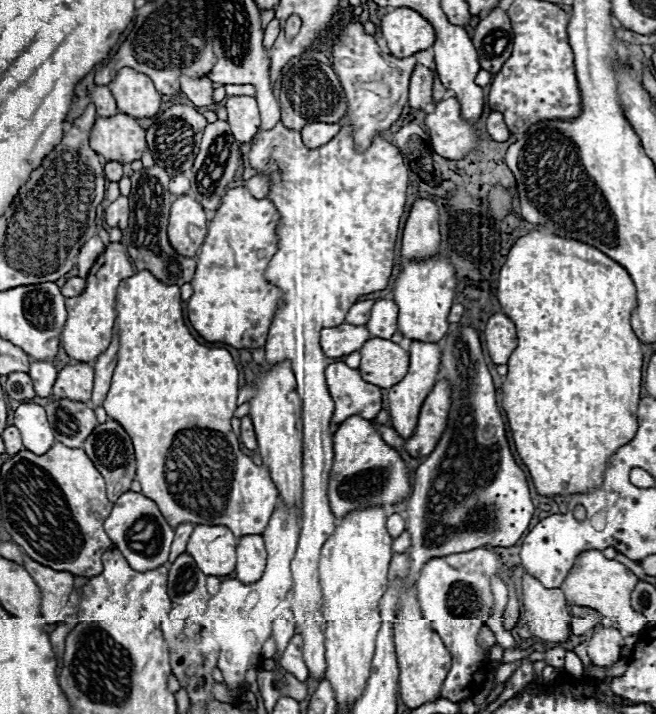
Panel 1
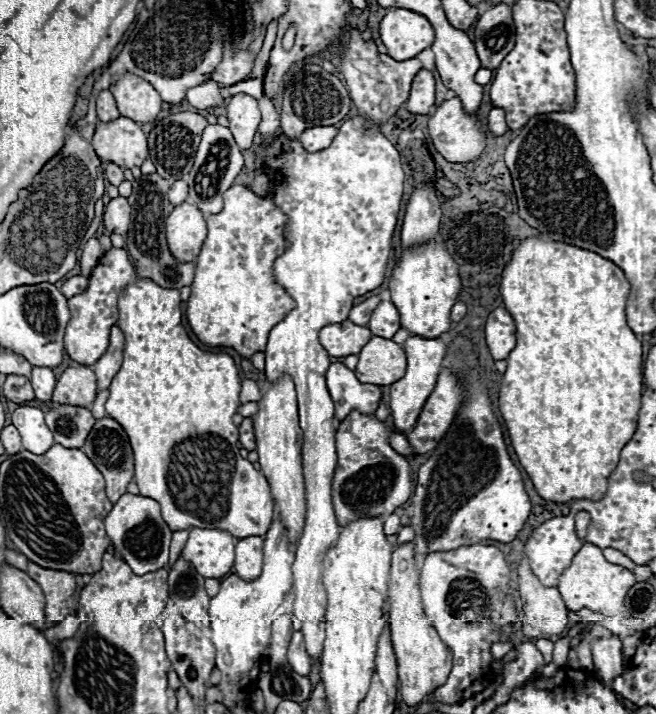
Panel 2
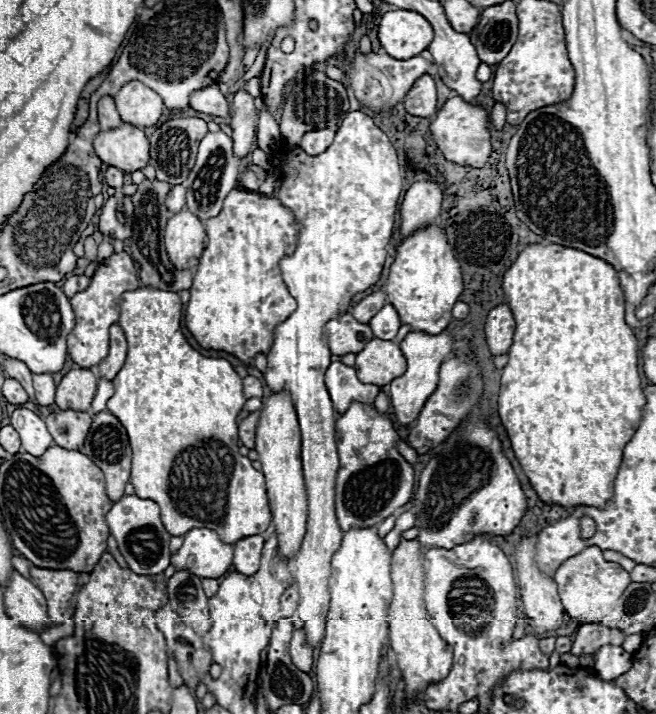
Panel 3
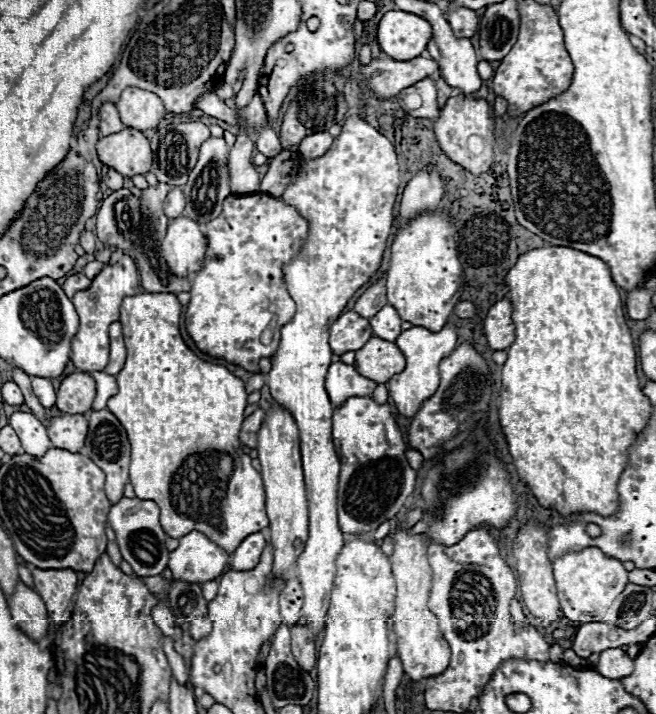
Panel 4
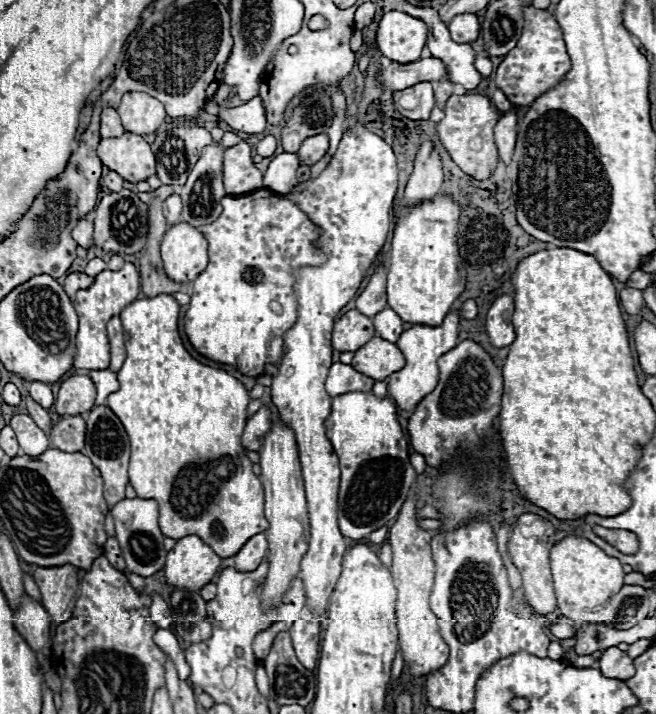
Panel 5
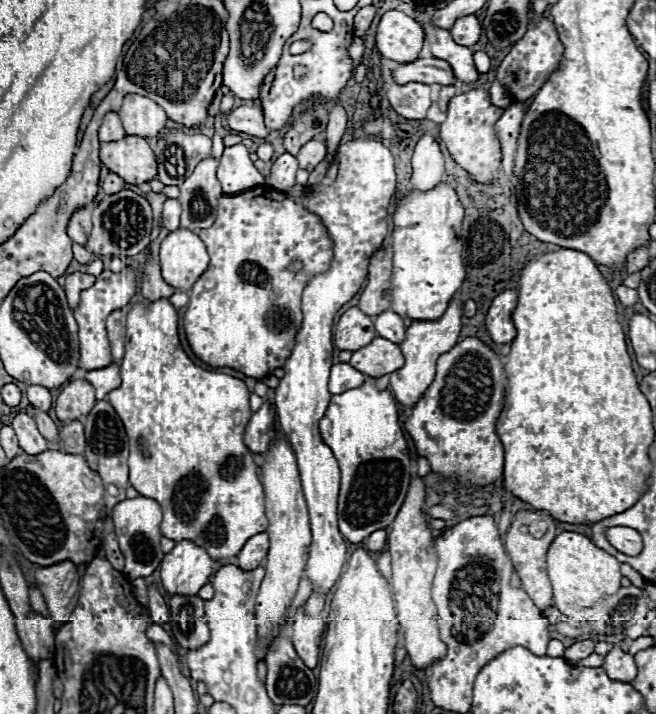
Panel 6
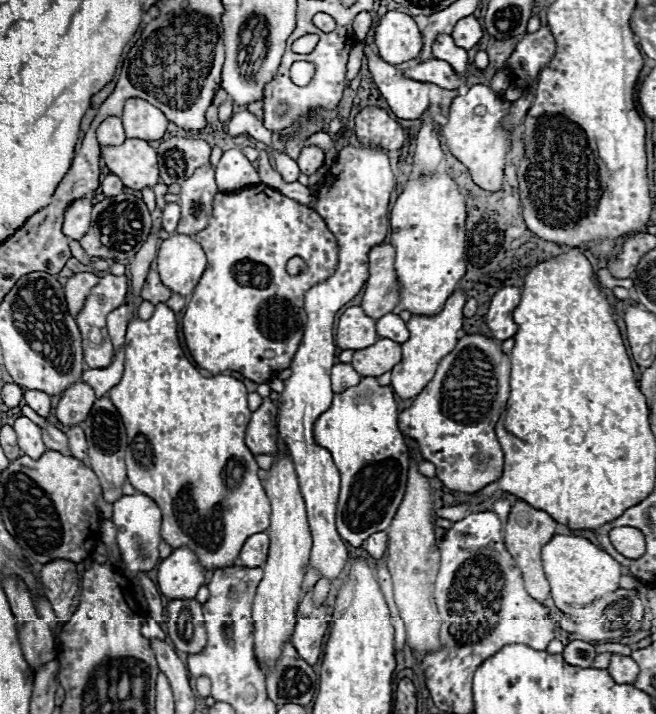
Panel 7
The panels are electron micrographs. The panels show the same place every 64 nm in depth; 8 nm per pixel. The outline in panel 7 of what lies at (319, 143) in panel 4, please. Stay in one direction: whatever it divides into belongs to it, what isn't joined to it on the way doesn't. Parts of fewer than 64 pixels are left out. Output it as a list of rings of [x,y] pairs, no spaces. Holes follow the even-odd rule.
[[[308,146],[308,148],[302,150],[302,154],[300,154],[300,158],[298,158],[296,162],[298,162],[300,170],[302,170],[306,176],[312,176],[312,174],[322,166],[322,162],[324,162],[324,152],[322,152],[320,148],[316,148],[316,146]]]

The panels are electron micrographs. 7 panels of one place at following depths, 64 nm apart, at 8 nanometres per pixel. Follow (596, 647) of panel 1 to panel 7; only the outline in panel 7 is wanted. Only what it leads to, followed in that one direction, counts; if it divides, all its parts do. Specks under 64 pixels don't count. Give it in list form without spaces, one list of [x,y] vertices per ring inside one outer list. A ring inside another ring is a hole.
[[[612,654],[608,672],[618,684],[634,684],[634,680],[638,678],[638,670],[640,670],[638,664],[630,656]]]

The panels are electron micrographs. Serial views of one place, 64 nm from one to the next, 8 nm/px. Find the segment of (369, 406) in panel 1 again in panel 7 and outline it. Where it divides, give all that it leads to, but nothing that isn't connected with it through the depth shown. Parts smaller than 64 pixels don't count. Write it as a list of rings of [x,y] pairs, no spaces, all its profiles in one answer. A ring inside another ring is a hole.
[[[336,364],[332,368],[332,390],[338,394],[338,392],[344,392],[346,388],[350,386],[356,386],[360,382],[360,374],[352,368],[352,364]]]

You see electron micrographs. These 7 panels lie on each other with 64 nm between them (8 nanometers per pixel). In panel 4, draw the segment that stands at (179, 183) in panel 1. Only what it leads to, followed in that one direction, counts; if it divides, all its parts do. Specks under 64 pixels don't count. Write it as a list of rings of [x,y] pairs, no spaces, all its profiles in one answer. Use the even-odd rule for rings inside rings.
[[[174,188],[168,196],[166,196],[166,202],[164,202],[164,212],[170,220],[176,220],[184,210],[184,196],[182,196],[182,190],[180,188]]]

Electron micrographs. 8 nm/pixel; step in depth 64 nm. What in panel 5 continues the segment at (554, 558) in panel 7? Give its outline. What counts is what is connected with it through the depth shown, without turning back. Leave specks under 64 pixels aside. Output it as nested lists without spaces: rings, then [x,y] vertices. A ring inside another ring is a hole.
[[[566,536],[550,550],[550,568],[558,598],[558,610],[562,612],[562,616],[574,610],[596,608],[610,596],[618,594],[624,586],[622,564],[614,556],[608,556],[596,544],[590,544],[590,540],[582,540],[578,536]]]

